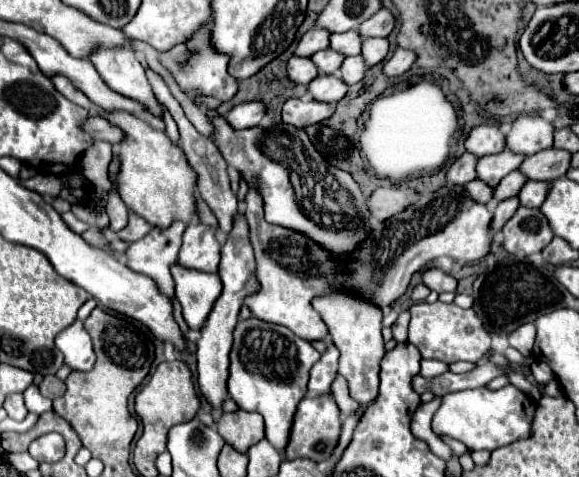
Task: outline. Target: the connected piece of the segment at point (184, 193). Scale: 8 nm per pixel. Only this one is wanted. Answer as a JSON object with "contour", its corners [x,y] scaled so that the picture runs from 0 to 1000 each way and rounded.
{"contour":[[[107,157],[90,161],[90,174],[117,212],[187,249],[187,258],[200,258],[200,266],[214,275],[214,291],[200,308],[207,354],[200,367],[187,367],[187,375],[200,388],[218,434],[235,442],[266,476],[290,476],[304,459],[318,468],[339,459],[339,363],[325,346],[314,312],[294,300],[283,275],[269,275],[245,249],[235,249],[235,241],[214,241],[214,233],[207,233],[207,241],[180,241],[180,233],[173,233],[142,191],[131,191],[131,182],[124,182],[124,174]]]}

